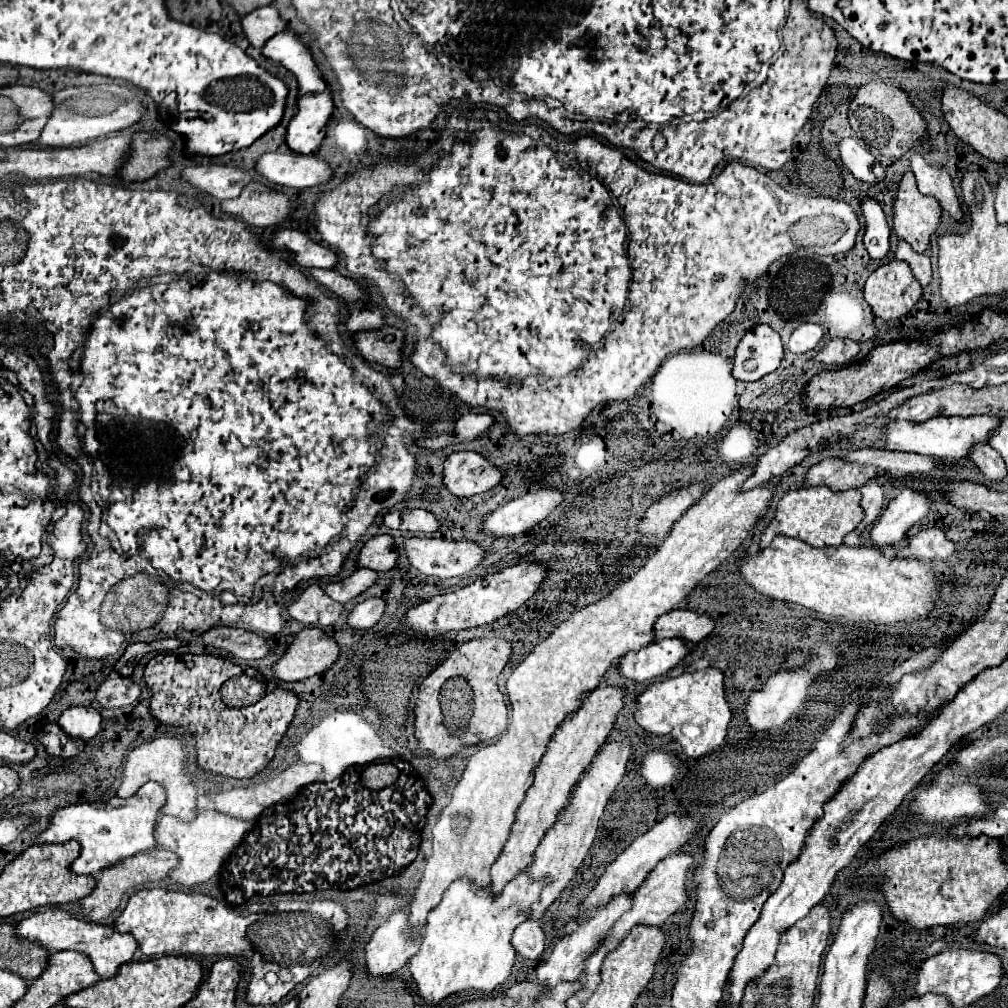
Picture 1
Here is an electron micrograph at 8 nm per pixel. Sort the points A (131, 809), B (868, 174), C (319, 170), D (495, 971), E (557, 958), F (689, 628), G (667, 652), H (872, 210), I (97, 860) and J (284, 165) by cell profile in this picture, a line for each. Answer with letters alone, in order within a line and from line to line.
A I
B
C J
D
E
F
G
H

